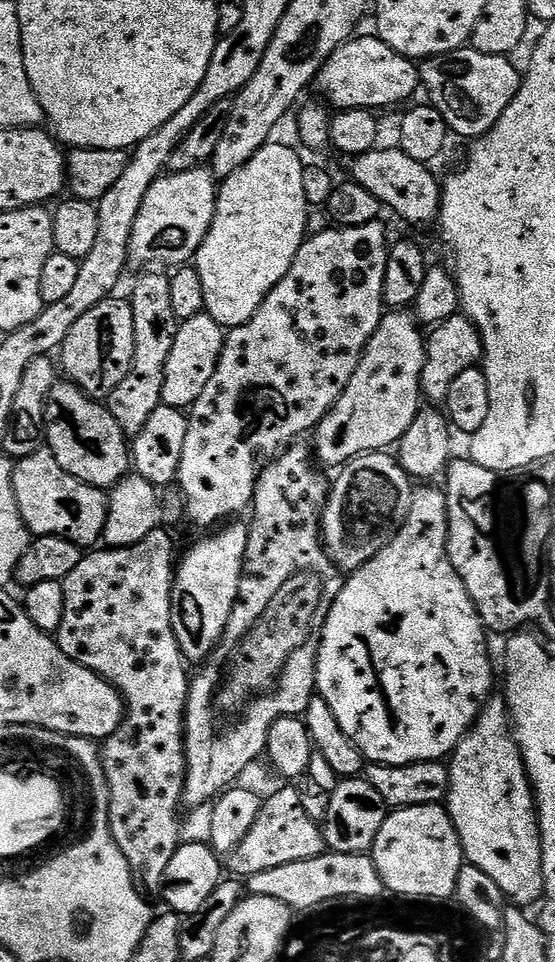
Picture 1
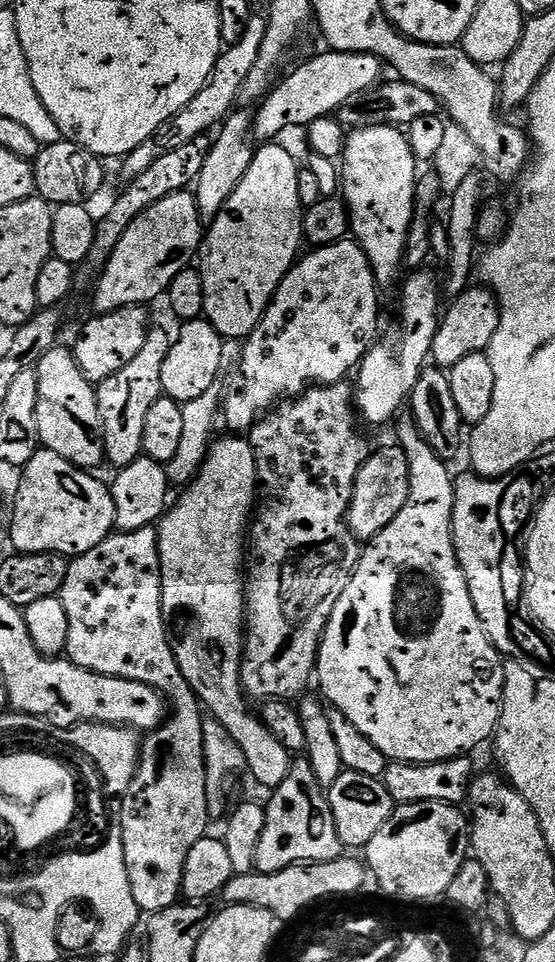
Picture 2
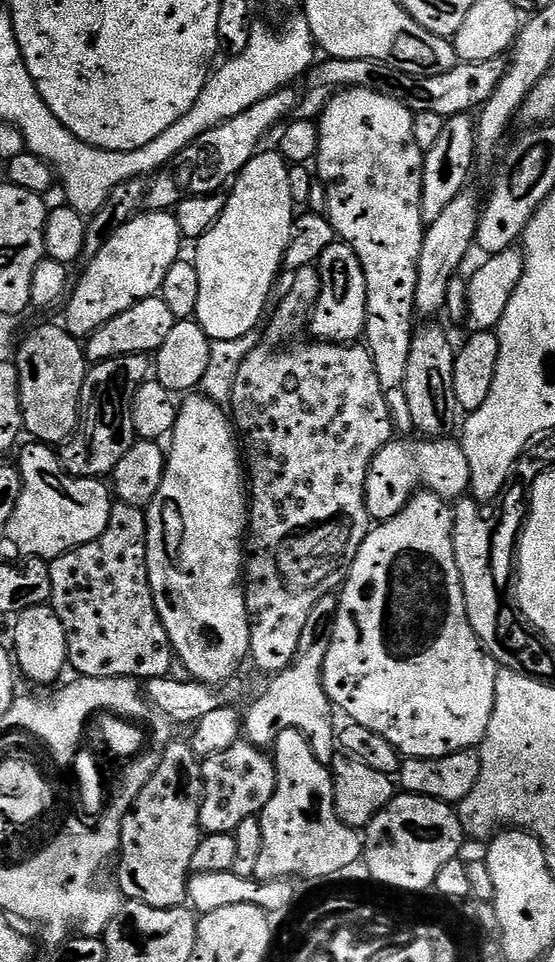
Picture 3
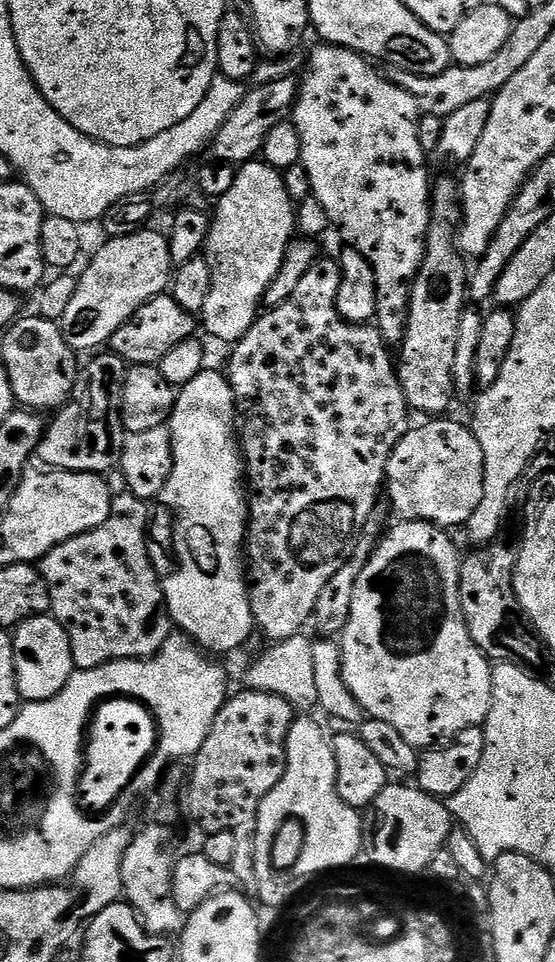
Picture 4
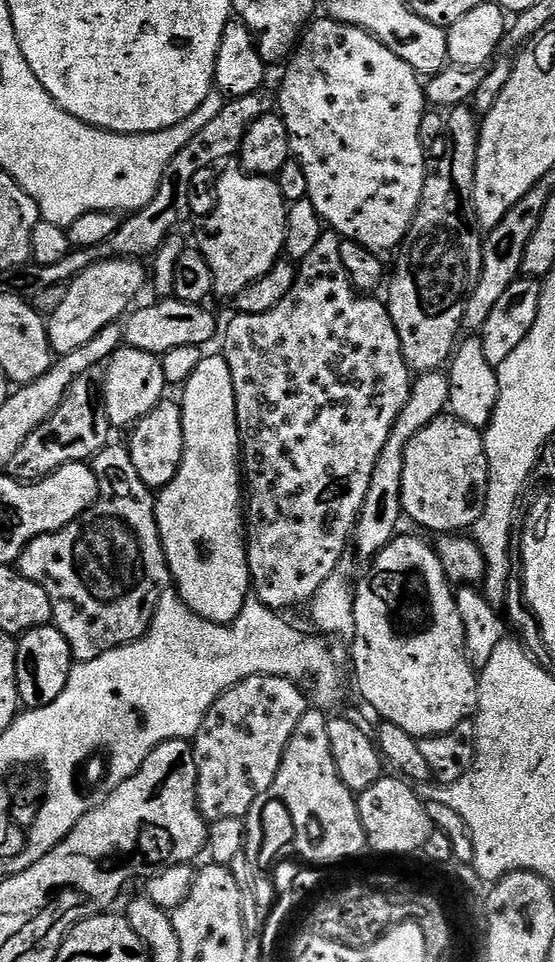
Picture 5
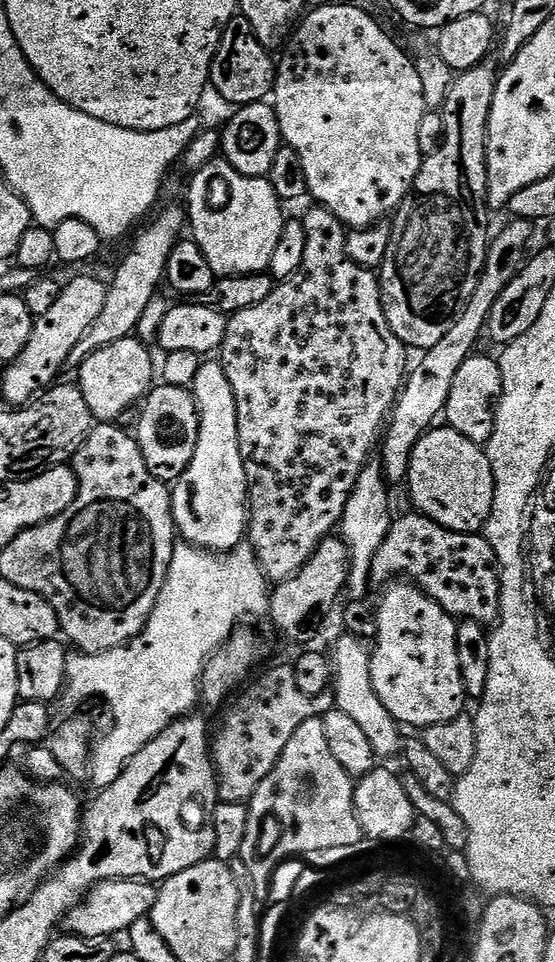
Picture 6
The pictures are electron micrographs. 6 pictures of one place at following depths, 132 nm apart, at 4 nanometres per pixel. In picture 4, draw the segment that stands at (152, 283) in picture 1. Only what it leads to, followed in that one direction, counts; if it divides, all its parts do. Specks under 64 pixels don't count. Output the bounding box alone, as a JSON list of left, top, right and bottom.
[36,354,129,474]

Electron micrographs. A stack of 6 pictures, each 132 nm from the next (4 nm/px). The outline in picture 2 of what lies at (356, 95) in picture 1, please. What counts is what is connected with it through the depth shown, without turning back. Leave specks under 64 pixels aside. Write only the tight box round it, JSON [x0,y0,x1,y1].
[252,50,386,142]

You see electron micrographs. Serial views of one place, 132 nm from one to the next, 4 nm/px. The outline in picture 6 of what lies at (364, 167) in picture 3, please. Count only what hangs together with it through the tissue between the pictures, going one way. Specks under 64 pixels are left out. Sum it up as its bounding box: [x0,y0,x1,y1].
[274,2,426,230]

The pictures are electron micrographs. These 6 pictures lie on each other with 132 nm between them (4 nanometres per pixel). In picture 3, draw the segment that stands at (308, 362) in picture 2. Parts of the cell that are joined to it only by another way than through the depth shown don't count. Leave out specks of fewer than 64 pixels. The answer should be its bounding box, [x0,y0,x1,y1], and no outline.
[310,242,366,344]

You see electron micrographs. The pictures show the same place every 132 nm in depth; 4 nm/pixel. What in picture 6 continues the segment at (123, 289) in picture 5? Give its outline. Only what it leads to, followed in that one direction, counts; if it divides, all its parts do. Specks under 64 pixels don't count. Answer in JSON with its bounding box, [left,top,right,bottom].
[4,276,109,405]

